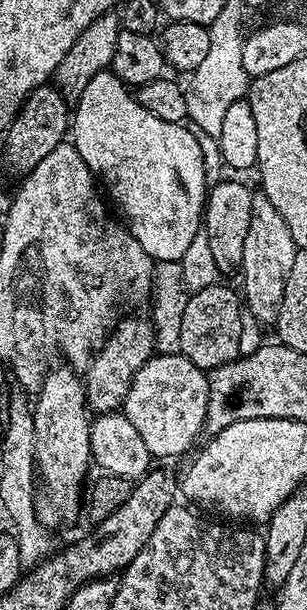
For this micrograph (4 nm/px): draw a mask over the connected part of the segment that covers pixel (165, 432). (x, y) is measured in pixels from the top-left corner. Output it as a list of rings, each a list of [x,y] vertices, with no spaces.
[[[182,353],[155,354],[132,378],[121,412],[138,430],[150,457],[169,458],[185,453],[202,433],[208,399],[206,371],[191,363]]]

